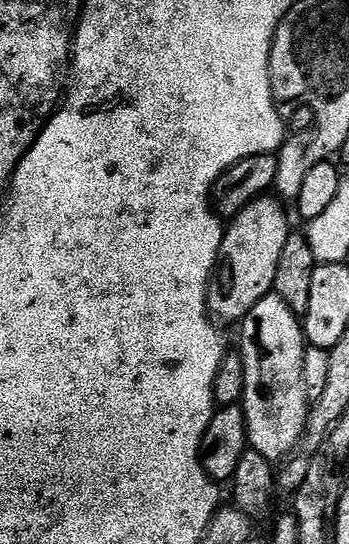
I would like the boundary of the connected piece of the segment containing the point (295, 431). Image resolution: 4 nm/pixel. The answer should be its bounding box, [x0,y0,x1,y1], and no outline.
[239,294,311,462]

